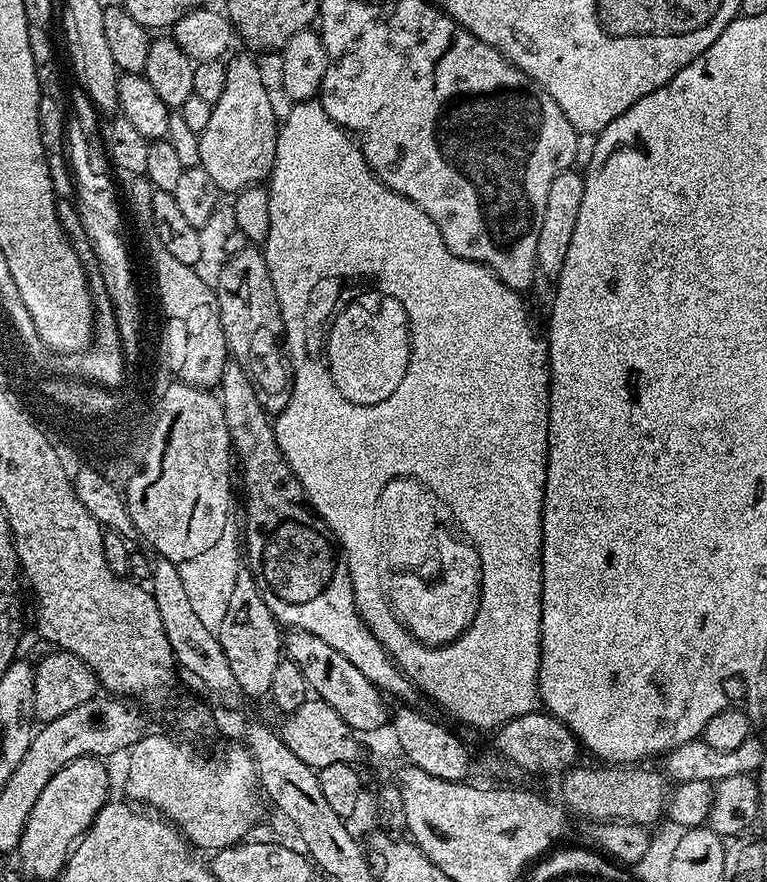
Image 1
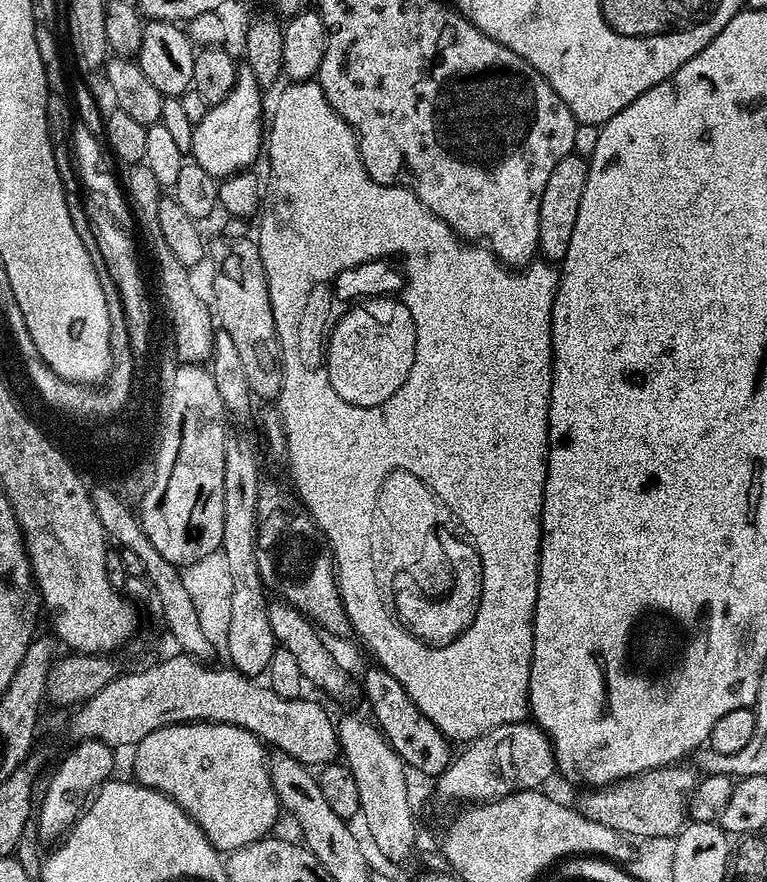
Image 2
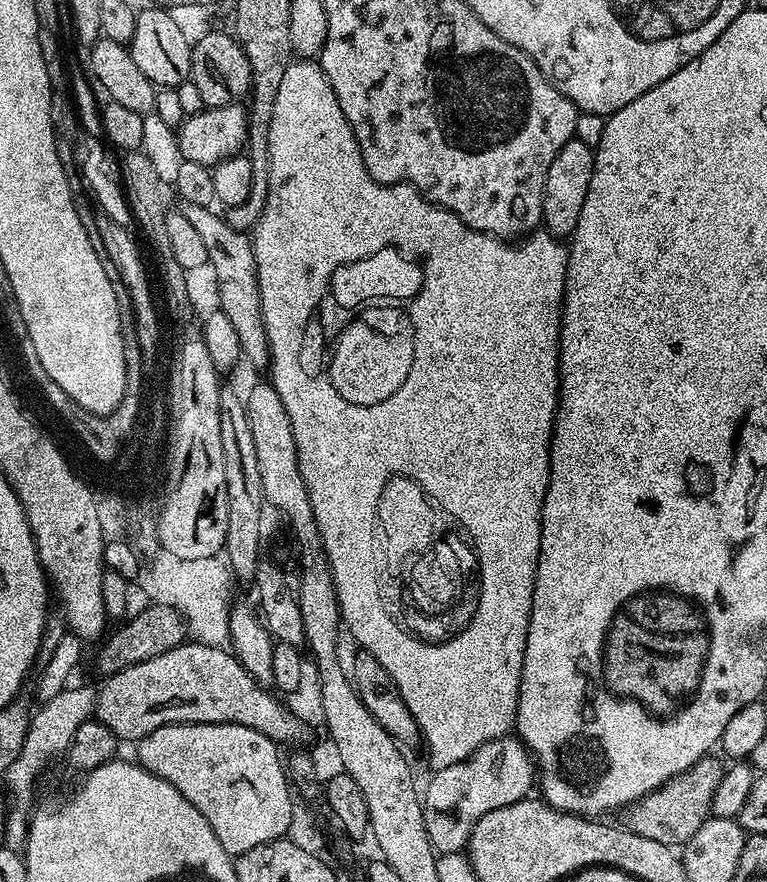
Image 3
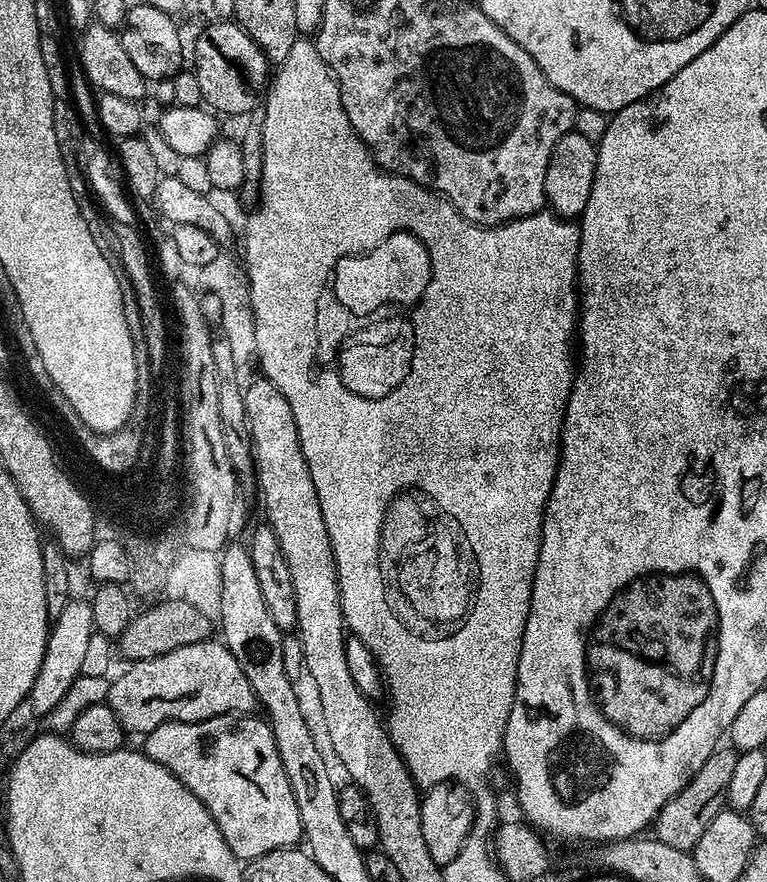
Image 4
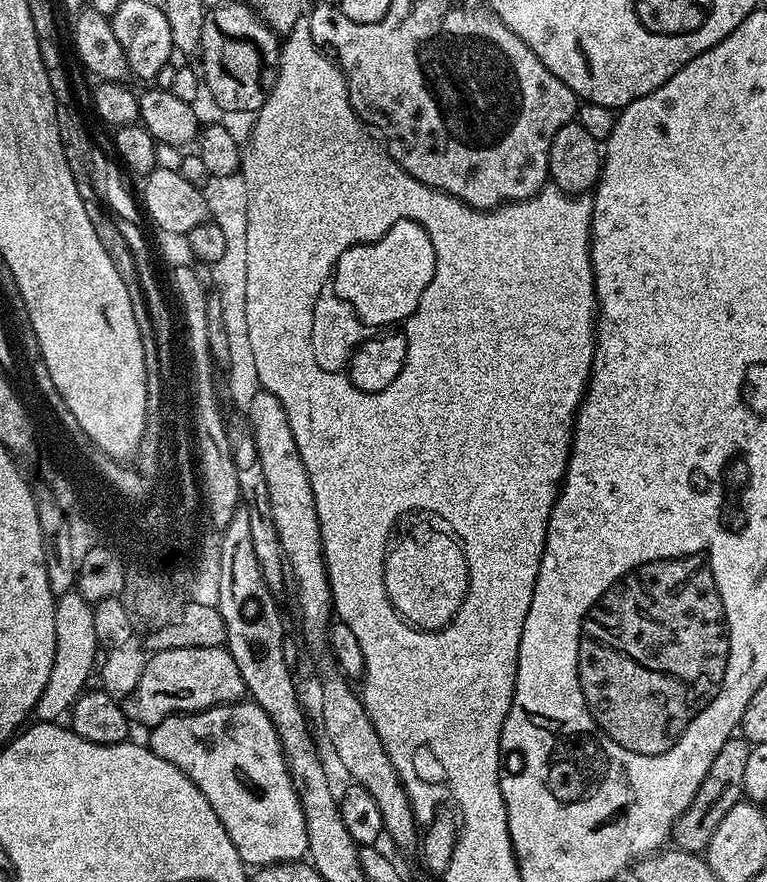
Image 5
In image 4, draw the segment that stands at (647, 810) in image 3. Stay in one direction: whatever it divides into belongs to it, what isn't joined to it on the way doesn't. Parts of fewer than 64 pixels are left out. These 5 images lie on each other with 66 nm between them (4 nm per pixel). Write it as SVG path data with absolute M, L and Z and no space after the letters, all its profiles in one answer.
M731 746L717 747L716 751L706 758L702 770L658 813L654 821L655 839L666 842L666 846L674 846L674 850L691 853L698 846L698 840L710 827L710 822L725 811L730 790L730 778L734 775L738 753Z

